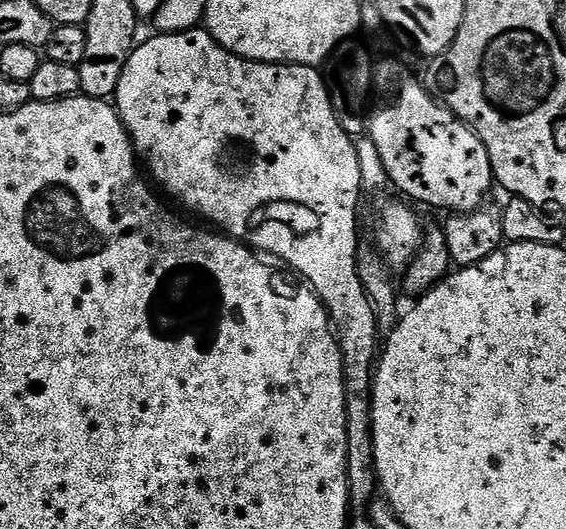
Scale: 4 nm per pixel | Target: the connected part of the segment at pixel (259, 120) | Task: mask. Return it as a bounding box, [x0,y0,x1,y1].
[115,28,379,507]

